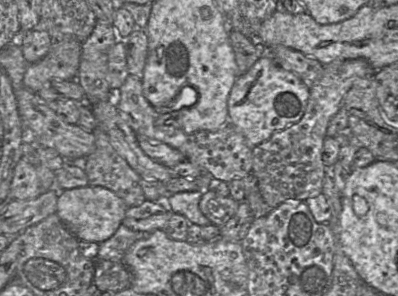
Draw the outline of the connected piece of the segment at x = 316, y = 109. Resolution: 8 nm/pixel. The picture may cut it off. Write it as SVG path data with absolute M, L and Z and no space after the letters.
M363 58L335 60L324 65L319 79L310 88L310 97L301 120L286 129L274 133L270 139L253 148L252 174L257 179L262 198L272 209L288 200L306 201L322 192L323 182L328 169L323 162L323 144L327 128L333 116L344 106L344 99L353 83L359 79L374 76L375 69Z

